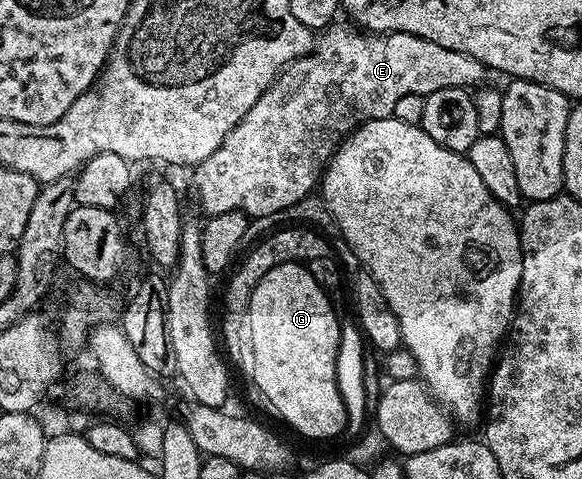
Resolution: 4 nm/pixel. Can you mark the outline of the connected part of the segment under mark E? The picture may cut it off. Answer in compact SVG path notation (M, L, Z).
M330 25L316 36L313 50L289 64L272 85L247 109L247 117L227 133L223 145L192 168L193 191L206 216L244 211L250 217L279 213L314 194L337 148L363 123L388 119L395 101L408 95L430 95L435 89L476 89L486 82L487 69L467 53L443 49L435 41L411 33L374 33L356 26Z

